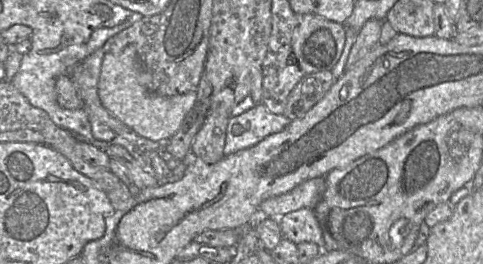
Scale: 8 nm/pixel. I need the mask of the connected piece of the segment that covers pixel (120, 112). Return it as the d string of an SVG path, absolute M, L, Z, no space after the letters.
M134 44L120 53L105 53L98 83L102 105L138 135L152 141L170 139L181 127L183 120L195 105L197 91L176 96L160 96L149 91L150 75L140 64Z

